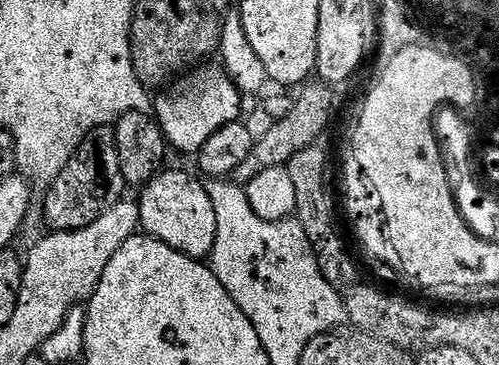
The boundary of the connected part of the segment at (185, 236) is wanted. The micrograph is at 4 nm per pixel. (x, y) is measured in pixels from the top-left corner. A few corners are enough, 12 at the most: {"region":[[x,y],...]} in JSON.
{"region":[[160,170],[138,192],[142,230],[206,260],[212,192]]}

